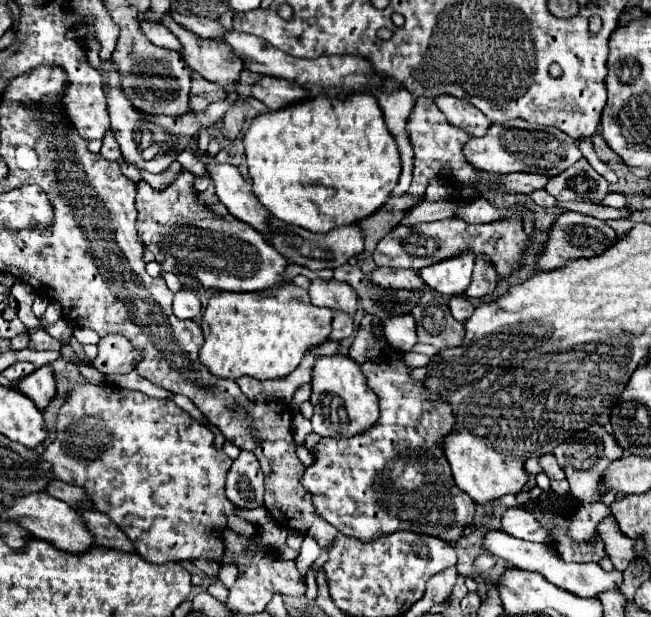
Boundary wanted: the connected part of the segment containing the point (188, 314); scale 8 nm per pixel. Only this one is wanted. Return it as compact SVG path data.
M182 287L174 295L174 313L180 319L194 319L194 317L200 315L200 311L202 311L202 305L200 305L198 297L192 291L188 291L186 287Z

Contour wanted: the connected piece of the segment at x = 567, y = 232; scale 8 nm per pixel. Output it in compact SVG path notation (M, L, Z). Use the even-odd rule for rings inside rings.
M566 211L556 219L556 223L550 231L548 245L546 245L546 249L538 261L538 267L542 271L554 271L554 269L564 267L564 263L570 259L602 255L606 249L610 249L610 243L616 243L616 239L618 239L616 231L612 227L608 227L604 221L598 221L598 219L582 215L582 213ZM610 237L612 237L612 241L610 241Z

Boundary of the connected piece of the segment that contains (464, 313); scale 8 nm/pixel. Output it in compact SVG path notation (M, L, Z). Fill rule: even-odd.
M456 295L456 297L452 297L452 299L448 301L448 307L450 307L452 317L454 317L456 321L460 321L460 323L464 323L464 321L474 313L474 307L472 307L470 299L464 297L464 295Z

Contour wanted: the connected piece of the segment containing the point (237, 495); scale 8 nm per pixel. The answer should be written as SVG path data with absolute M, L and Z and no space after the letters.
M242 451L232 463L226 479L226 495L238 509L258 509L264 505L264 475L250 451Z

